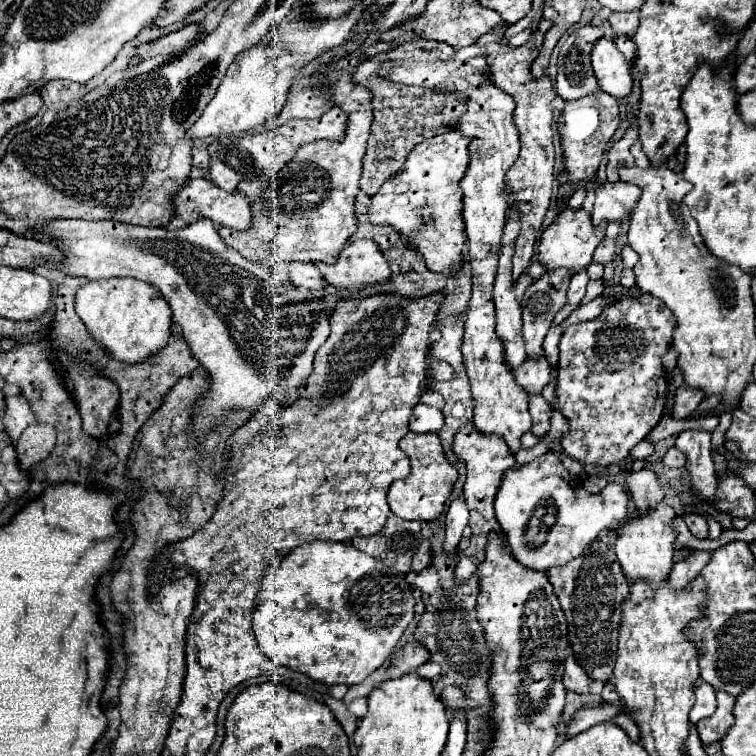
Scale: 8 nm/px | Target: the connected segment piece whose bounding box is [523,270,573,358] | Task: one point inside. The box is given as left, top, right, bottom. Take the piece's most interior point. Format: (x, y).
(543, 300)

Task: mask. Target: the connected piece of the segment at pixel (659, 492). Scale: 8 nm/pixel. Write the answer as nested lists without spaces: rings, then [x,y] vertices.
[[[639,470],[639,472],[625,472],[625,484],[631,492],[631,498],[639,512],[655,506],[663,500],[663,486],[655,472]]]

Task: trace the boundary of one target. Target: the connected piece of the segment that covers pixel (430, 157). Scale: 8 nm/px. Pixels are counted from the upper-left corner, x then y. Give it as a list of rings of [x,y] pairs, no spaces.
[[[449,130],[421,142],[413,150],[403,170],[379,188],[369,204],[369,222],[389,224],[399,234],[405,246],[419,252],[427,270],[455,274],[461,270],[467,252],[465,222],[461,218],[461,188],[459,182],[469,166],[469,138]]]

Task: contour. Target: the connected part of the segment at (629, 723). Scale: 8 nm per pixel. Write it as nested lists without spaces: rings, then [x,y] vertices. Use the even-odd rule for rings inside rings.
[[[619,714],[613,722],[619,724],[619,726],[621,726],[629,736],[631,736],[631,740],[635,740],[635,742],[641,740],[641,730],[637,730],[637,724],[635,724],[627,714]]]

